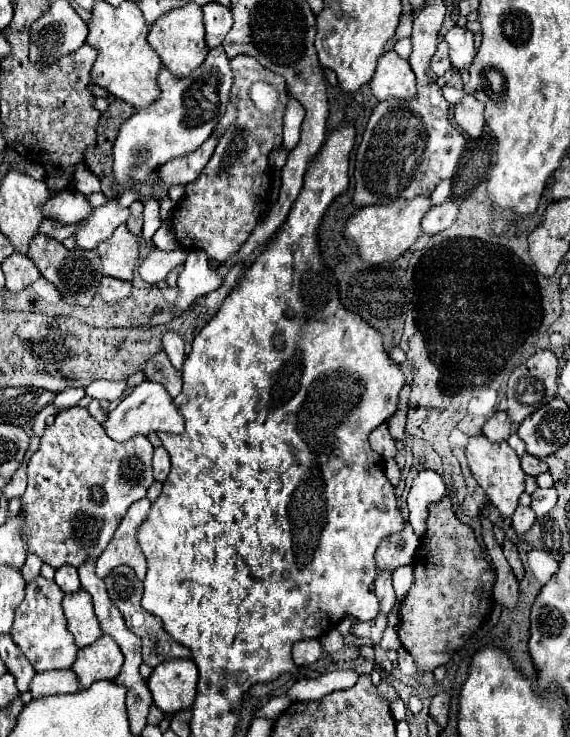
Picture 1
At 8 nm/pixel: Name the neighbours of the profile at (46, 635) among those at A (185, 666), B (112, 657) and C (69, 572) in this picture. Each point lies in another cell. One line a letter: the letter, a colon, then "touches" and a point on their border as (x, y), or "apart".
A: apart
B: touches (75, 658)
C: touches (58, 586)

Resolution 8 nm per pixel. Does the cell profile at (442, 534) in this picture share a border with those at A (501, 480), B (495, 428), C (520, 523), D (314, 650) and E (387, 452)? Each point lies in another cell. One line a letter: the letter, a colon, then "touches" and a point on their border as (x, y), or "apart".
A: apart
B: apart
C: apart
D: apart
E: apart

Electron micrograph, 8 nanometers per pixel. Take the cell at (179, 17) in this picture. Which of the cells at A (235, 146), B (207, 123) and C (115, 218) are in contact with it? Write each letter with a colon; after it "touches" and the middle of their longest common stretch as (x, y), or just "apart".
A: apart
B: touches (188, 73)
C: apart

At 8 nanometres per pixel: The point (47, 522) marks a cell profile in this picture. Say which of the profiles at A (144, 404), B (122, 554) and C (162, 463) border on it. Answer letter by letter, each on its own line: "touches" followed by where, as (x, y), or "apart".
A: touches (120, 441)
B: touches (117, 527)
C: touches (152, 465)

